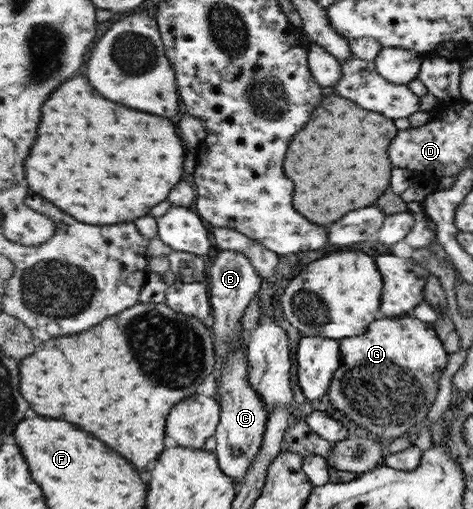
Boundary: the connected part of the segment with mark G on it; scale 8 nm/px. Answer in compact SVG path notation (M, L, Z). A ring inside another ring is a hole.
M413 314L397 316L398 319L378 319L372 323L372 329L360 337L340 340L340 349L344 349L340 373L336 373L336 381L332 381L332 391L328 392L331 407L342 411L354 423L366 428L373 435L396 438L404 435L410 427L418 425L430 413L438 393L438 381L448 363L446 346L436 335L436 330L427 322L420 321Z

